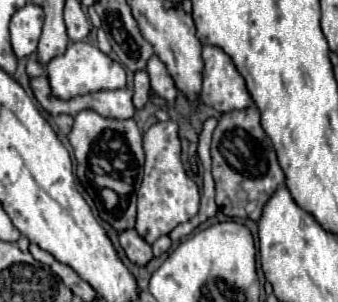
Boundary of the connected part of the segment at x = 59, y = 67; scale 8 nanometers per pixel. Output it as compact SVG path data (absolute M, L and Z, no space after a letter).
M77 41L67 47L67 51L47 63L47 77L51 91L57 99L69 101L79 95L87 95L91 91L103 91L103 89L123 89L125 87L125 69L113 61L109 55L105 55L97 45L91 45L87 41Z

